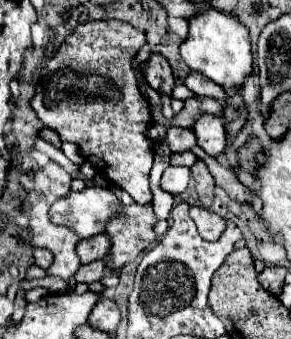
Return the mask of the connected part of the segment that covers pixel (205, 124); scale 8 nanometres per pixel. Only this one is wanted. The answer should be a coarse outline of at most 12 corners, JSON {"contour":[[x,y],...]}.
{"contour":[[203,113],[193,131],[209,155],[225,151],[221,117]]}

